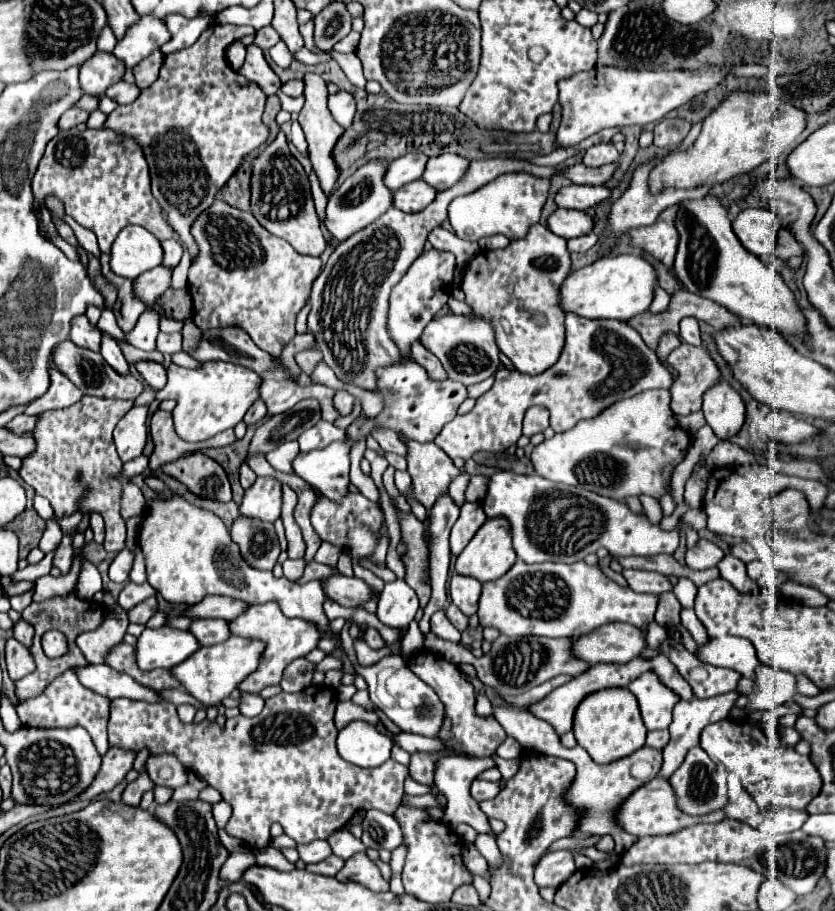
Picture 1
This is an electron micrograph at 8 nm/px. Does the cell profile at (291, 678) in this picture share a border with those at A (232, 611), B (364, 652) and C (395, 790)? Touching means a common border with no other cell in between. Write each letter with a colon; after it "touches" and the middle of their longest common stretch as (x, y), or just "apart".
A: apart
B: apart
C: touches (297, 691)

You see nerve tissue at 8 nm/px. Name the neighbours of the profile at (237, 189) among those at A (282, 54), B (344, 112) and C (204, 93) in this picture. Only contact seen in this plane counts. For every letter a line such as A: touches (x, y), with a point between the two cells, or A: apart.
A: apart
B: apart
C: touches (227, 181)

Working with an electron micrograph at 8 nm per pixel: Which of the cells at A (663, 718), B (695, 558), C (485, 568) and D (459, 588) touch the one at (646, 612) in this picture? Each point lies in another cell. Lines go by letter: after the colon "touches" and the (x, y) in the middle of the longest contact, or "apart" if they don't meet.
A: apart
B: apart
C: touches (502, 575)
D: touches (478, 599)

